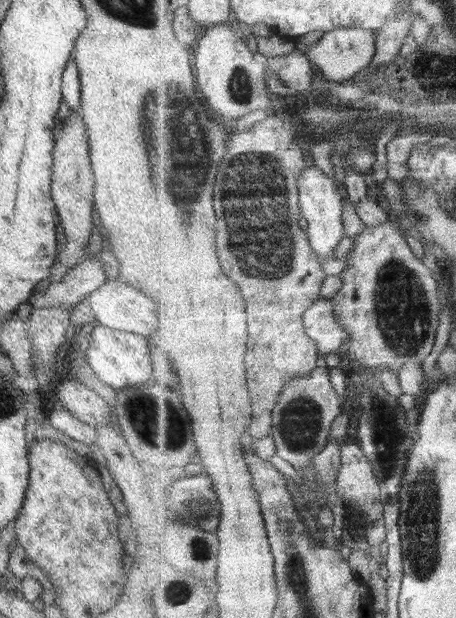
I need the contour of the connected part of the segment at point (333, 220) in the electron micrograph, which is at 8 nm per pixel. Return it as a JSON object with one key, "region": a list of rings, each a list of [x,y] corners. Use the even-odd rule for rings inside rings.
{"region":[[[308,166],[298,179],[302,215],[308,223],[308,236],[319,257],[339,257],[339,242],[347,235],[343,229],[343,197],[339,195],[333,179],[317,166]]]}

